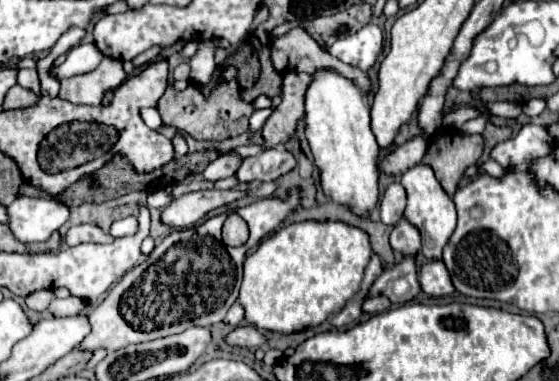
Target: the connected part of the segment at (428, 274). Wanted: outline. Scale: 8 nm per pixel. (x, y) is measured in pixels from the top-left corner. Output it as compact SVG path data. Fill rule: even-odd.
M441 260L427 262L425 266L421 266L419 282L421 282L421 290L429 296L447 296L455 290L451 276Z

